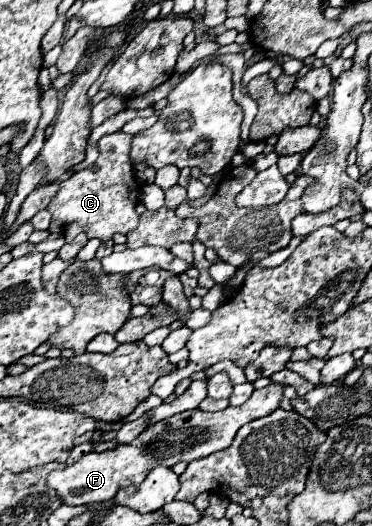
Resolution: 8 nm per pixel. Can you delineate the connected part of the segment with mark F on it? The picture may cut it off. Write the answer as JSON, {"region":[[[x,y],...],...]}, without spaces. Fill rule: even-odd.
{"region":[[[270,383],[264,389],[256,389],[252,397],[240,405],[240,407],[226,407],[220,413],[204,413],[200,409],[184,411],[180,415],[174,415],[172,419],[164,419],[160,423],[150,425],[144,433],[140,433],[132,443],[116,445],[102,453],[86,453],[80,461],[64,467],[62,471],[52,471],[48,475],[48,487],[56,491],[62,503],[66,505],[92,505],[114,499],[116,491],[126,485],[136,485],[146,479],[146,475],[156,465],[172,467],[180,461],[194,461],[202,459],[214,451],[230,447],[236,431],[246,425],[248,421],[260,419],[280,407],[280,401],[284,397],[284,387],[280,383]]]}

